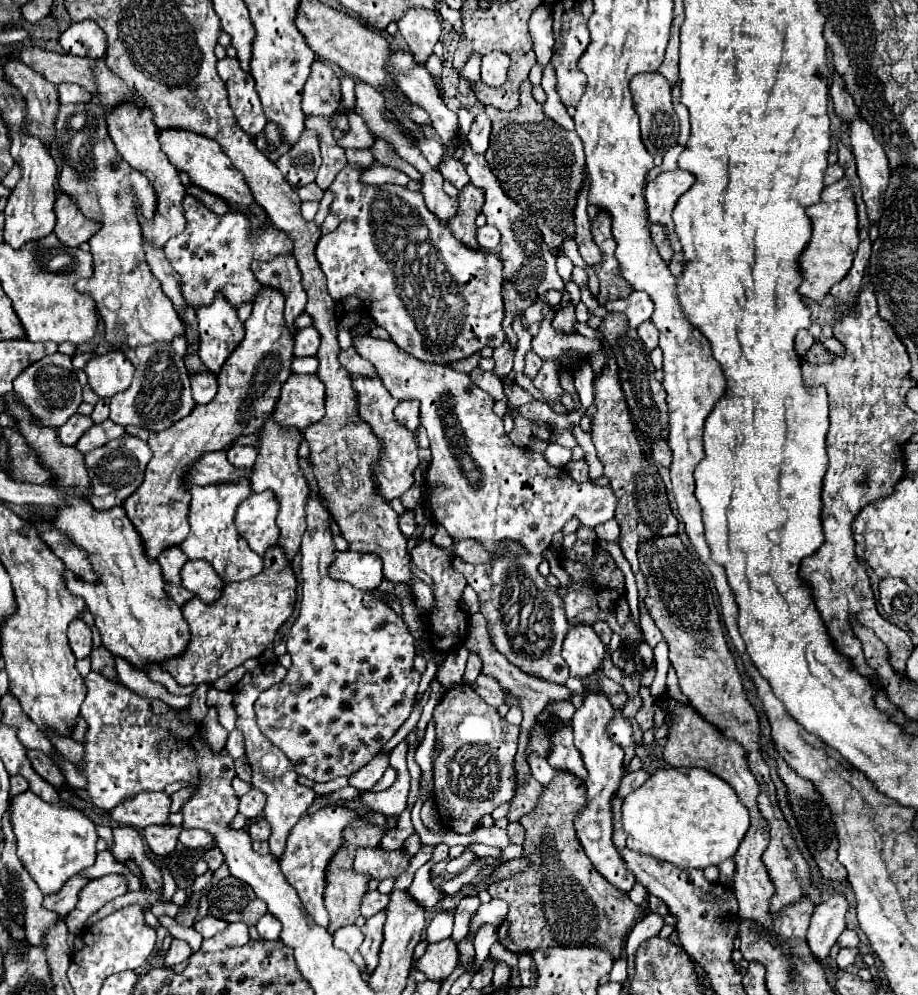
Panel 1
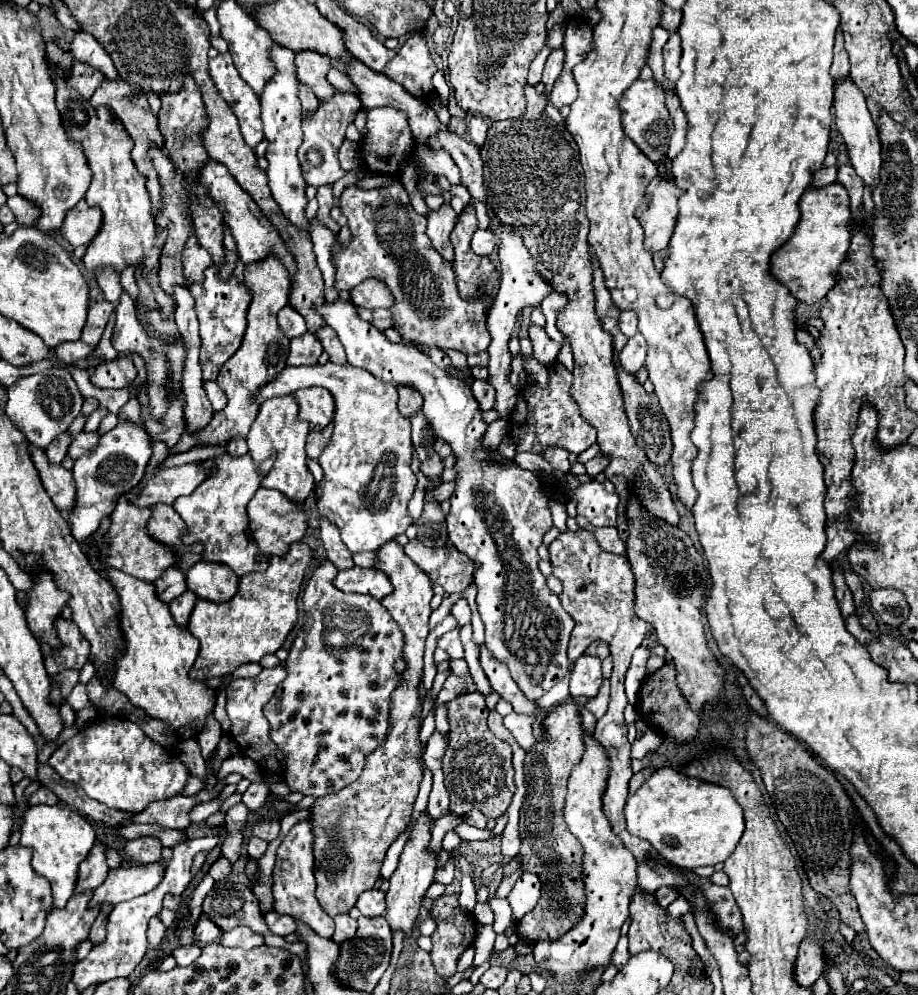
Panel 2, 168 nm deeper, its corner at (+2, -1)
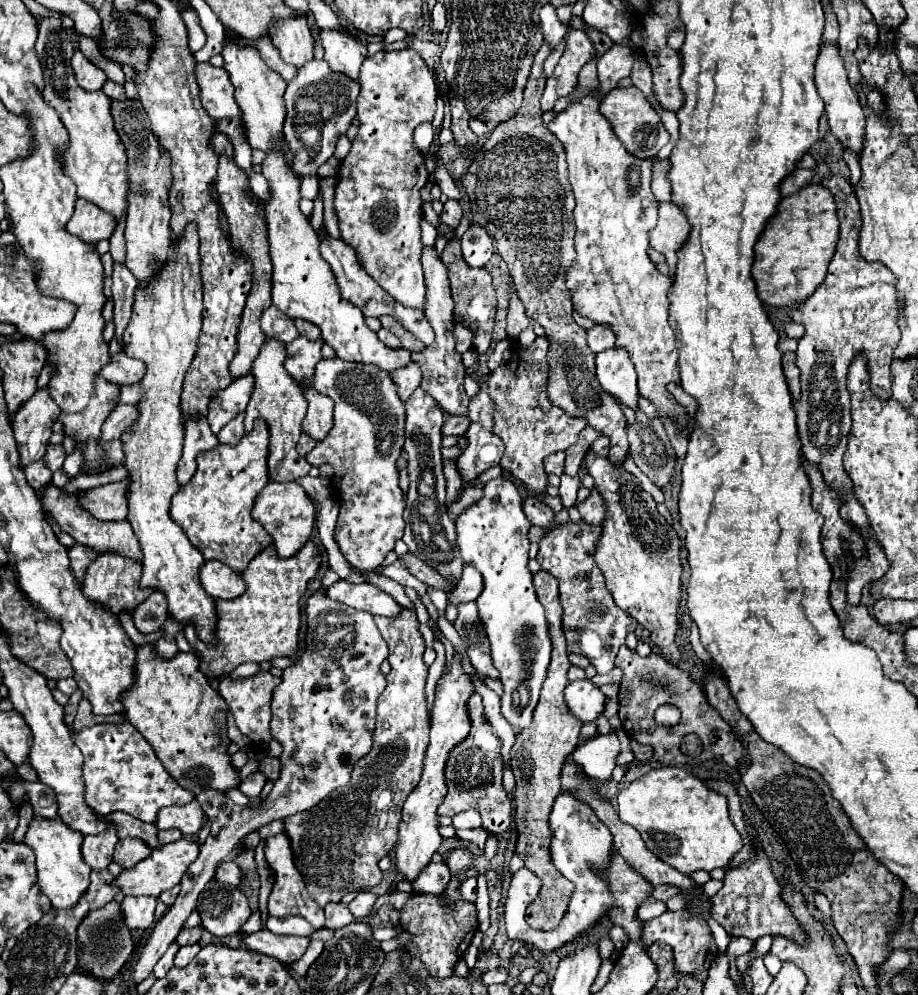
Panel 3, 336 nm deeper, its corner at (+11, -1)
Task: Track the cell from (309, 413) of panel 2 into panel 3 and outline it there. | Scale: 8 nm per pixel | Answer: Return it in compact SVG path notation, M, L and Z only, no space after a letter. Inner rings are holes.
M314 388L304 390L304 396L308 400L308 414L302 420L302 432L306 432L316 442L320 442L332 430L334 402L328 396L316 392Z

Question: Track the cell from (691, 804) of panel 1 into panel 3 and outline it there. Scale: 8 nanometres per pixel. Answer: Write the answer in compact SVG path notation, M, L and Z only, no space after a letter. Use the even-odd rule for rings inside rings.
M662 766L634 780L618 792L616 812L622 822L640 832L644 844L656 858L682 874L726 868L732 854L744 846L740 832L734 828L728 816L726 798L684 768Z

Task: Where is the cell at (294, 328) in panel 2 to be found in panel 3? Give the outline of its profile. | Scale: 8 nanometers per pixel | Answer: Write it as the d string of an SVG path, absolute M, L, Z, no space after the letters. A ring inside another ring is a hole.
M270 306L268 310L264 310L264 314L262 314L262 330L266 332L266 336L280 338L286 344L292 342L298 336L298 330L296 330L292 318L282 314L276 306Z

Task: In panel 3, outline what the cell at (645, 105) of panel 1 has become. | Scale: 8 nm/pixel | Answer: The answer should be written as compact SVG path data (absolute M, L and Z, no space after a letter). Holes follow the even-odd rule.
M614 88L602 102L600 102L600 114L610 122L612 132L618 136L618 140L626 146L626 150L636 158L652 158L658 154L658 150L670 140L670 134L666 132L658 112L650 106L646 96L636 88Z

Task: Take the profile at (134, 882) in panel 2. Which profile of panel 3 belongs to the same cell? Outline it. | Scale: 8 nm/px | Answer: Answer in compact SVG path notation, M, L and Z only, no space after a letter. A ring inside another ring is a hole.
M182 838L178 842L172 842L172 844L164 844L160 850L154 850L146 860L138 862L134 868L130 868L124 874L120 874L114 884L120 886L120 890L124 894L130 894L130 896L146 894L146 896L158 898L164 890L180 884L184 872L198 858L198 854L200 854L200 844L192 842L192 840L186 840L186 838Z

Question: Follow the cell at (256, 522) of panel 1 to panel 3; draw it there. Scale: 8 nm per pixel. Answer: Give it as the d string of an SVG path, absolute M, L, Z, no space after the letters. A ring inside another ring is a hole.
M270 482L262 490L262 494L256 498L252 516L274 538L274 546L278 550L278 556L280 558L290 558L310 540L312 526L314 526L314 520L316 520L316 506L298 482L286 482L286 484Z

